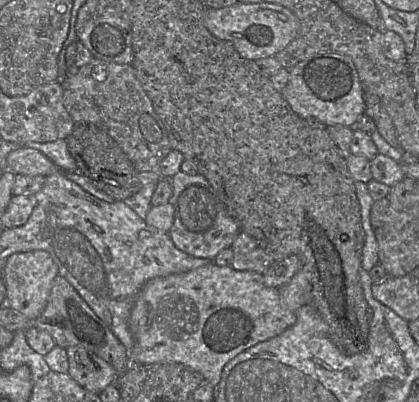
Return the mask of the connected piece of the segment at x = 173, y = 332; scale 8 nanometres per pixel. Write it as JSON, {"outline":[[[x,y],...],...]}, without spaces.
{"outline":[[[211,262],[208,265],[190,270],[184,273],[169,274],[148,280],[139,291],[135,304],[131,310],[129,328],[135,340],[134,348],[128,353],[129,366],[133,364],[148,363],[179,363],[183,364],[200,374],[205,383],[212,386],[218,385],[224,366],[236,355],[248,348],[269,340],[290,327],[296,321],[296,312],[288,310],[281,302],[278,289],[270,288],[263,281],[263,274],[254,271],[235,270],[231,266],[218,266]]]}

